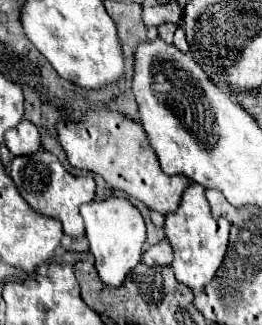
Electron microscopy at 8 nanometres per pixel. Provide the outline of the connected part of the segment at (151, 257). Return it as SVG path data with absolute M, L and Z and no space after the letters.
M163 239L163 241L155 243L153 247L149 247L143 253L143 261L147 265L171 265L173 263L173 249L167 243L167 239Z

